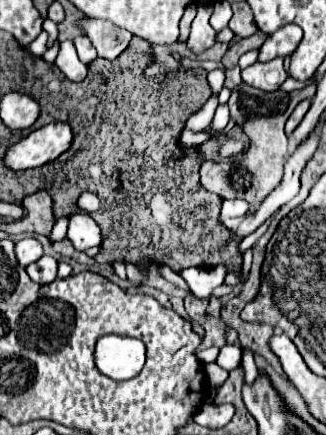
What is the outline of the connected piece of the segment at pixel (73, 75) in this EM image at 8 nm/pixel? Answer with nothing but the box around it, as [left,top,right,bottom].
[55,40,88,81]

